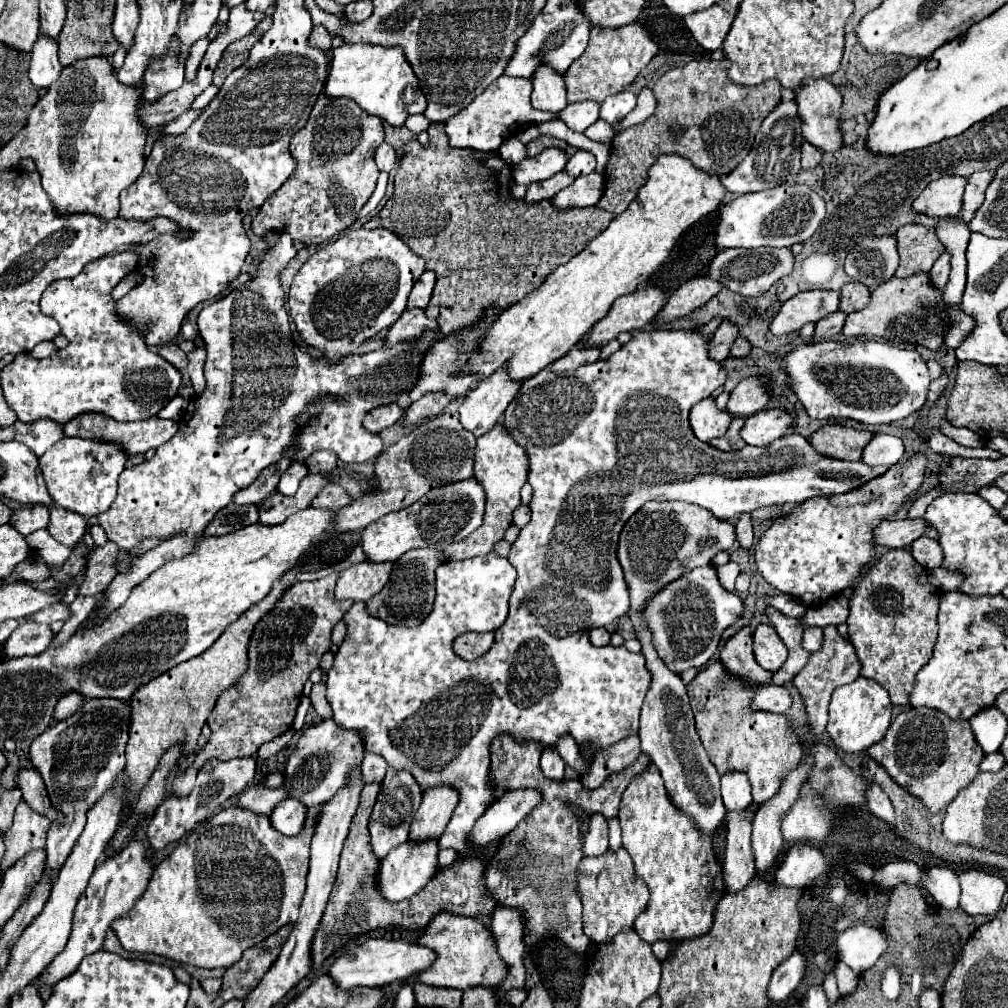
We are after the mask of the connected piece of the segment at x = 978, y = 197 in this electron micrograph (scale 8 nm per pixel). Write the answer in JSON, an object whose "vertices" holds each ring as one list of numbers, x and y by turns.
{"vertices":[[978,171,968,177,968,185,964,191,964,207,962,207,964,215,972,215,984,203,984,191,990,185,992,177,994,171]]}

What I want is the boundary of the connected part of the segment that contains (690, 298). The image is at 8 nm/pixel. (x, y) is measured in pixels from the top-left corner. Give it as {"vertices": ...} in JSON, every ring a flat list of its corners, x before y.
{"vertices":[[706,275,694,277,694,279,686,281,684,285,680,285,680,289,670,295,668,303,662,307,662,311,658,313,656,319,674,321,678,317,684,317,684,315,692,313,694,309,698,309,700,305,704,305,706,301,710,301,720,289,722,289,722,285,718,285,718,281,710,281,710,277,706,277]]}

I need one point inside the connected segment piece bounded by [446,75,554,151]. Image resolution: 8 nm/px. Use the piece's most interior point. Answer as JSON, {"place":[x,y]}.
{"place":[504,109]}

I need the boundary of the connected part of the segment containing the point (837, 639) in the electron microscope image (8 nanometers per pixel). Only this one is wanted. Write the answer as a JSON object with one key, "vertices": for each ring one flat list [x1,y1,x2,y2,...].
{"vertices":[[828,625,824,627,824,645,820,651,810,655,808,665,794,677,794,685,798,687,808,717,810,717,810,727,816,735,820,735,826,729,828,723,828,703,830,703,830,695,836,687,852,683,862,671,862,663,858,661,858,655,854,651,854,647,850,645,850,641,846,637,842,637,836,629,836,625]]}

